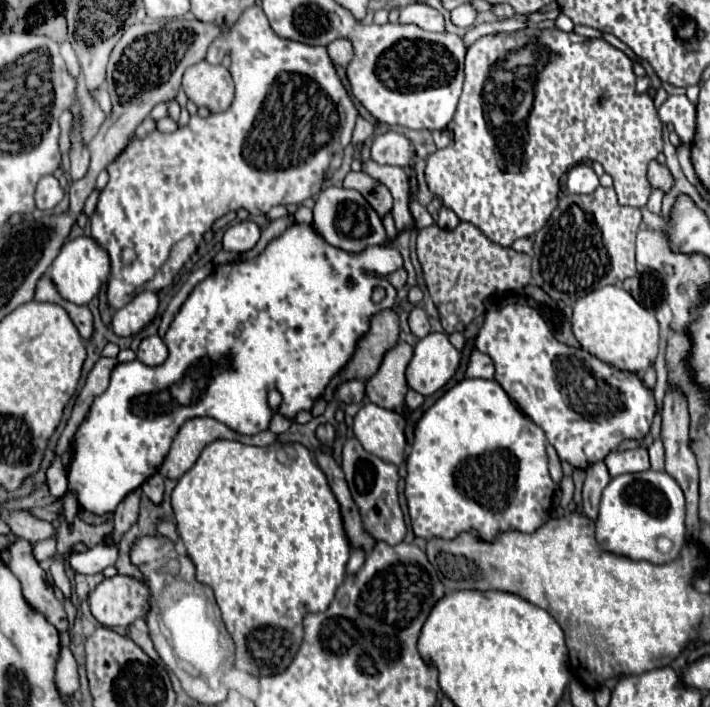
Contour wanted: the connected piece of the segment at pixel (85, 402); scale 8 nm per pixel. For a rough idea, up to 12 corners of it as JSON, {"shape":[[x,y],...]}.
{"shape":[[99,358],[89,372],[75,402],[59,454],[73,442],[77,428],[87,418],[93,400],[109,386],[117,366],[115,358]]}

